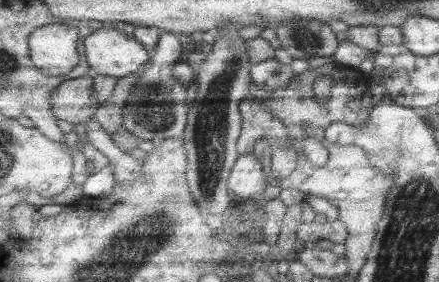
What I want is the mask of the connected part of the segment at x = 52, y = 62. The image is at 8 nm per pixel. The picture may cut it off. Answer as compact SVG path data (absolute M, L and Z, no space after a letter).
M48 25L32 33L30 37L30 57L38 69L42 69L48 77L66 77L74 67L78 67L78 43L82 37L78 35L76 25Z

